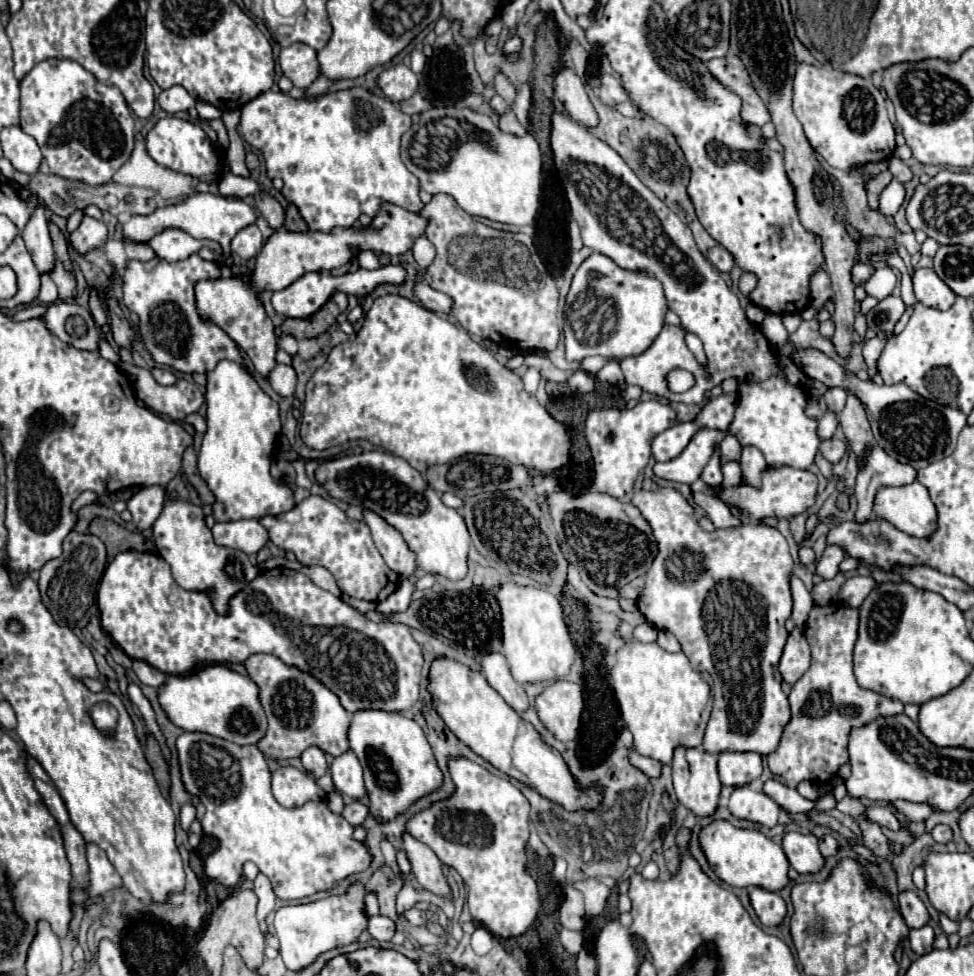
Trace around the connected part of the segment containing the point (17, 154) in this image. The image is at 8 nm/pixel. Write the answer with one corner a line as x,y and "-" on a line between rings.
19,126
3,128
1,132
1,148
5,158
11,160
13,168
25,174
35,174
41,164
41,150
29,134
25,134

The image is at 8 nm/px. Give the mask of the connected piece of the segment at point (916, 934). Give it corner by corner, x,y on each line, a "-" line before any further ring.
927,924
923,928
913,928
909,932
909,942
911,942
911,948
917,956
923,956
927,952
933,950
933,940
935,940
935,934
933,934
933,928

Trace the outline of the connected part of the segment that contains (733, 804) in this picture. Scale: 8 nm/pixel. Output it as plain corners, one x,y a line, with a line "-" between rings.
741,786
733,790
729,798
729,810
735,818
745,818
771,828
777,824
779,804
763,792
751,790
749,786

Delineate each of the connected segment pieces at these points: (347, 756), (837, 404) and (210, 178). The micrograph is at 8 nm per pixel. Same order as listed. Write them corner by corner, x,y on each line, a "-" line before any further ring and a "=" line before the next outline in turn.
347,750
343,752
343,756
333,758
331,774
333,774
333,784
339,792
345,792
347,796
355,800
359,800
365,794
363,770
361,770
359,758
355,756
355,752
=
829,388
825,392
825,404
833,414
839,414
845,408
845,390
843,388
=
167,116
167,118
159,120
149,130
149,134
145,138
145,146
147,146
149,156
157,164
171,168
171,170
177,170
181,174
189,174
189,176
195,176
205,182
215,182
221,174
221,154
211,144
207,134
199,126
195,126
187,120
181,120
175,116

